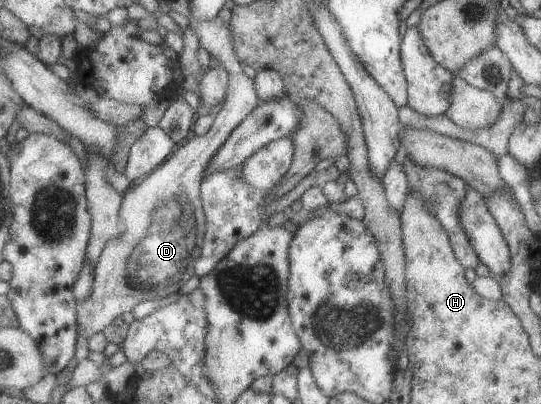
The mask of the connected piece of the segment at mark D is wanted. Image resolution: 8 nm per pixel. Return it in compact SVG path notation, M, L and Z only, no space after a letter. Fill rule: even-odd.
M188 16L189 27L194 31L198 39L198 45L208 55L214 57L226 73L225 99L222 109L214 116L210 129L200 136L192 136L184 145L173 151L169 158L160 166L157 166L149 175L139 182L135 182L128 190L121 194L122 202L119 209L123 231L120 237L108 241L102 249L98 262L94 266L92 291L86 297L84 303L75 303L77 333L90 338L94 333L102 332L103 329L114 322L122 313L130 312L134 305L144 301L162 299L169 294L179 292L180 287L192 277L194 263L199 259L200 247L206 227L206 215L202 211L200 203L199 186L203 179L204 169L208 167L208 161L212 155L226 141L228 135L235 129L244 117L259 105L254 83L242 72L242 65L236 59L234 47L232 47L232 35L230 25L221 17L212 19L196 19Z

